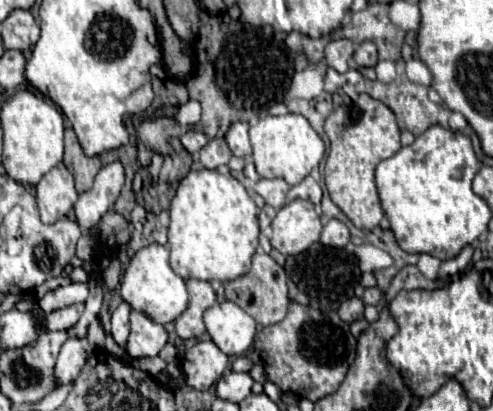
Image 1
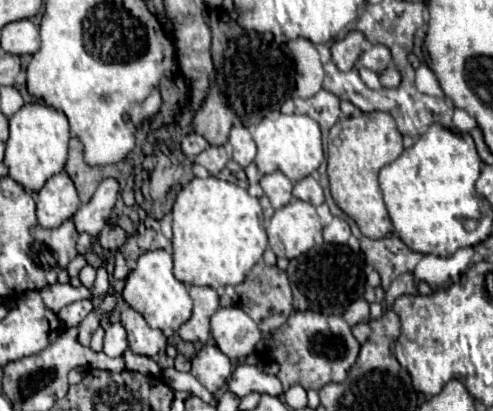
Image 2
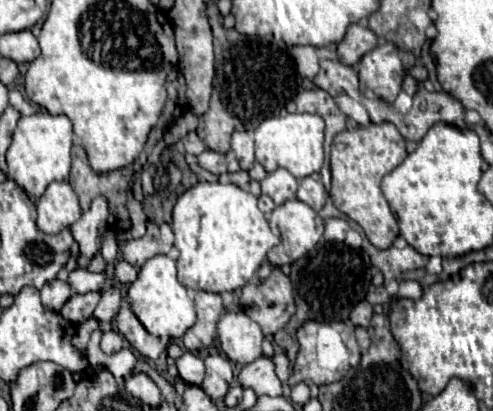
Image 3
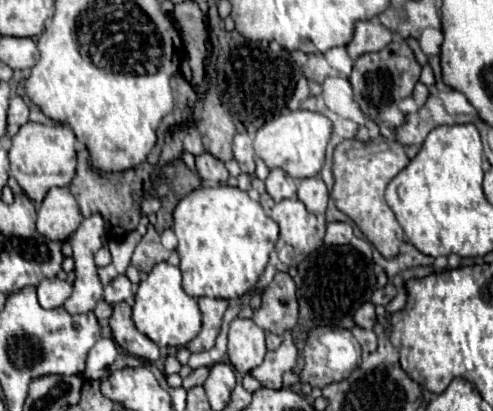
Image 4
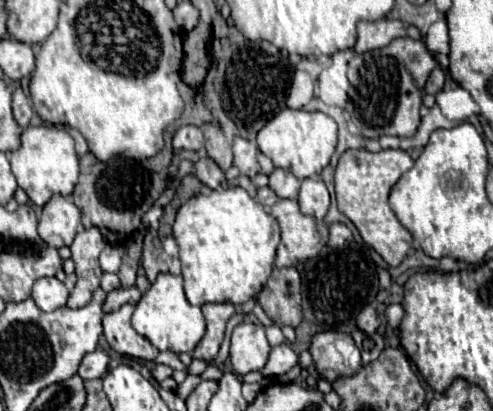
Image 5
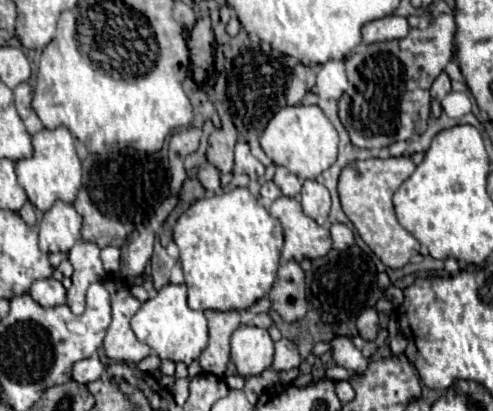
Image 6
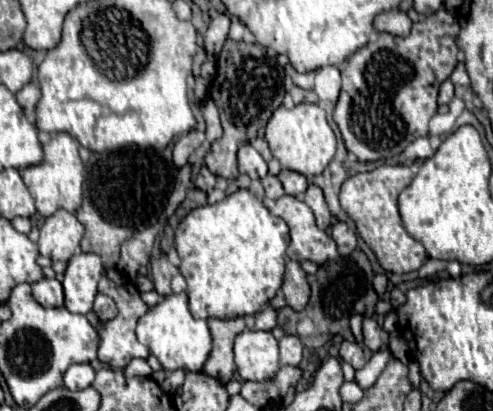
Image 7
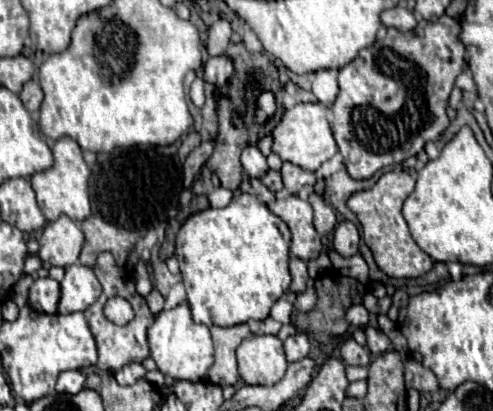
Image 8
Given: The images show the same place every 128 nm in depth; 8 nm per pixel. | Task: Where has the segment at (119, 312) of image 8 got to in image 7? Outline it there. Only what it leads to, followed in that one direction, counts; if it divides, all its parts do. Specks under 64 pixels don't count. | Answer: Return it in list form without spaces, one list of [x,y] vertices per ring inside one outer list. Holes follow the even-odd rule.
[[[96,294],[96,300],[94,300],[94,314],[98,316],[100,322],[106,322],[110,320],[112,316],[116,316],[116,304],[110,296],[104,296],[104,294]]]

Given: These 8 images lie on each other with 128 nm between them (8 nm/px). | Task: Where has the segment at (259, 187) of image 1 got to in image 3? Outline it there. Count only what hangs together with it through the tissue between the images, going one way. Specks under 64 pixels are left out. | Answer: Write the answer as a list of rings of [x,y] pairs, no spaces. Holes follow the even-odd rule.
[[[278,168],[276,172],[270,172],[262,182],[262,192],[268,194],[274,204],[284,204],[286,200],[296,198],[296,190],[298,190],[298,180],[284,168]]]

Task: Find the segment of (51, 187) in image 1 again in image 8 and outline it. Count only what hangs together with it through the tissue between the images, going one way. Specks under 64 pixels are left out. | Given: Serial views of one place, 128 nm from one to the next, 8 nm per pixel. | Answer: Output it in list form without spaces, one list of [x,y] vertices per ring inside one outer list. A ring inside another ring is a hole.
[[[62,214],[58,220],[48,222],[44,226],[38,242],[40,242],[38,256],[44,262],[66,268],[78,262],[78,254],[84,244],[84,234],[72,218]]]

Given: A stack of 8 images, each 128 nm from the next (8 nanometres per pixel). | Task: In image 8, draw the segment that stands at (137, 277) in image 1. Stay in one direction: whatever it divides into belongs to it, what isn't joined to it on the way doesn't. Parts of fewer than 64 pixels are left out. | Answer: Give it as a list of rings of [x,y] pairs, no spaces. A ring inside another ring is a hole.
[[[180,302],[170,310],[162,310],[156,314],[152,326],[148,326],[148,344],[150,356],[154,358],[158,370],[170,380],[204,380],[208,368],[214,360],[214,344],[210,338],[210,330],[204,324],[196,324],[192,320],[188,302]]]

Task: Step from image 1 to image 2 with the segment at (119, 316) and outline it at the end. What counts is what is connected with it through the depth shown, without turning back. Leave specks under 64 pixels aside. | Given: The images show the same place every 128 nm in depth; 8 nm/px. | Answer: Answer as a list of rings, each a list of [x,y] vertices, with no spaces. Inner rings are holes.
[[[120,322],[112,324],[108,330],[106,330],[106,338],[104,338],[104,354],[110,356],[110,358],[116,358],[120,354],[124,354],[124,350],[128,348],[128,342],[126,342],[126,330]]]

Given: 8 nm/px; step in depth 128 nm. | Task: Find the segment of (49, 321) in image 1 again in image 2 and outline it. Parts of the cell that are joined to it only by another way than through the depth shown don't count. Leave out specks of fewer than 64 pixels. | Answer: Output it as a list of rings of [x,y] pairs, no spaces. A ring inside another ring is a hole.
[[[82,300],[82,302],[74,302],[74,304],[68,304],[64,306],[60,312],[58,312],[58,318],[60,322],[70,328],[70,326],[78,326],[86,316],[88,312],[92,310],[92,300]]]

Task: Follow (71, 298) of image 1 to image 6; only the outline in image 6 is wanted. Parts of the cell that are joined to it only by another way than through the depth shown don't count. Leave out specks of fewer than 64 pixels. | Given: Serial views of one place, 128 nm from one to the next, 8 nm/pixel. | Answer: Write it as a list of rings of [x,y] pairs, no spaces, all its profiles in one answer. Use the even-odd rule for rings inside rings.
[[[56,278],[36,280],[30,288],[30,296],[44,308],[54,308],[66,304],[66,288]]]

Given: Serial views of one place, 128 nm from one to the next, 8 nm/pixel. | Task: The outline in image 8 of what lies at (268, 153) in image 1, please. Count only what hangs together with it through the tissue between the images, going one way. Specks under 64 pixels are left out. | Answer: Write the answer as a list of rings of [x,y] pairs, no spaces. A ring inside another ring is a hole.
[[[320,102],[296,104],[294,108],[286,110],[280,122],[276,124],[276,128],[272,130],[272,138],[274,138],[274,144],[272,144],[274,154],[278,154],[284,162],[292,162],[308,172],[316,172],[338,150],[328,122],[328,108]]]

